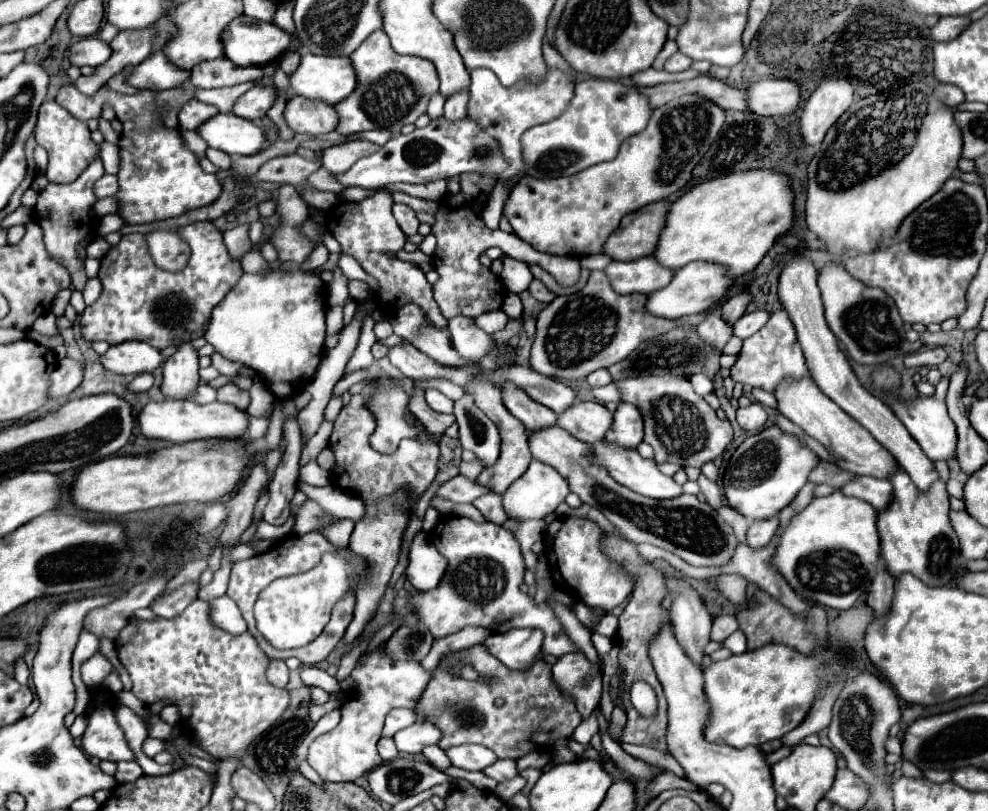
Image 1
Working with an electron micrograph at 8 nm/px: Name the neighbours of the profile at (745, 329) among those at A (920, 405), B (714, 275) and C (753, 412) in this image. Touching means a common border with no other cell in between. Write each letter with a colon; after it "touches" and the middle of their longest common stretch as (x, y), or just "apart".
A: apart
B: apart
C: apart

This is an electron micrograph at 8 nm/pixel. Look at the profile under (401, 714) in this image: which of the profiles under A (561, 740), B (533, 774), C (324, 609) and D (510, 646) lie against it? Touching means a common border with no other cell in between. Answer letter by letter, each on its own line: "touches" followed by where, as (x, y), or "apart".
A: touches (415, 714)
B: apart
C: apart
D: apart

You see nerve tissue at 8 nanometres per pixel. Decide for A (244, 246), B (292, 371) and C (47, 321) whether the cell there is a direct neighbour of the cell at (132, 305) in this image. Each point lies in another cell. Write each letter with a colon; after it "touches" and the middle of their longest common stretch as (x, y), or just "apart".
A: touches (227, 250)
B: touches (219, 303)
C: apart

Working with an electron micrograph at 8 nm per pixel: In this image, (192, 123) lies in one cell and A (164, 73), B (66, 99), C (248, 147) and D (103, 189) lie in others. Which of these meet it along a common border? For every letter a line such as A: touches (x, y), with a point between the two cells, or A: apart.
A: apart
B: touches (179, 112)
C: touches (207, 121)
D: apart

